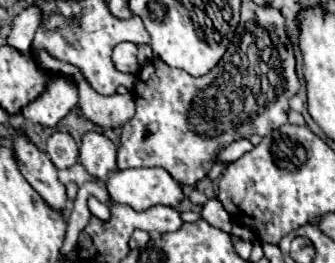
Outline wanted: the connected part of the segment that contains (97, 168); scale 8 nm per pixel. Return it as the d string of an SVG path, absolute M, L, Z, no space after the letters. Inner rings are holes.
M86 133L80 143L80 163L94 179L104 179L110 169L116 169L116 145L104 133Z

